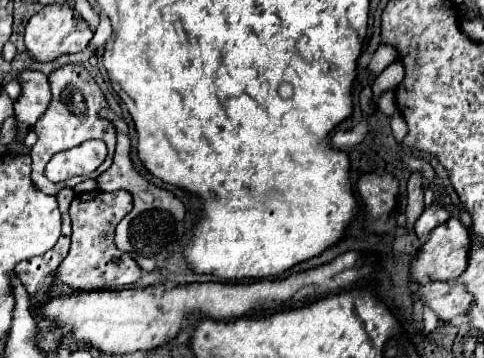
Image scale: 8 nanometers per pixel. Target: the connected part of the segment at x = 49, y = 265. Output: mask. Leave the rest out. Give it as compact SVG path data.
M70 187L62 189L58 195L58 205L62 211L62 235L58 239L58 243L40 257L32 257L22 261L20 265L16 265L16 275L20 277L20 281L24 283L28 295L30 295L30 305L36 305L36 301L48 301L48 295L52 285L54 285L54 275L56 269L60 267L60 261L68 255L70 249L70 217L68 217L68 207L74 199L74 191Z

